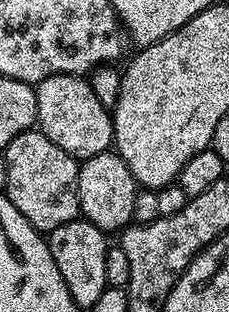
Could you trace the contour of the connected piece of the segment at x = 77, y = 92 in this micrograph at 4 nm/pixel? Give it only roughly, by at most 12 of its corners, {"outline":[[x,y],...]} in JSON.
{"outline":[[89,82],[37,84],[37,126],[79,161],[111,150],[114,121]]}

